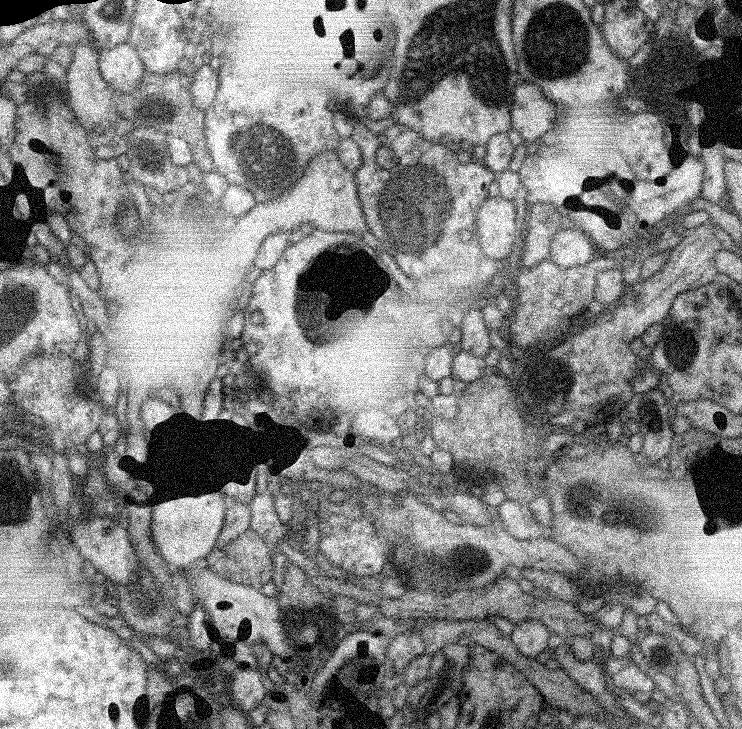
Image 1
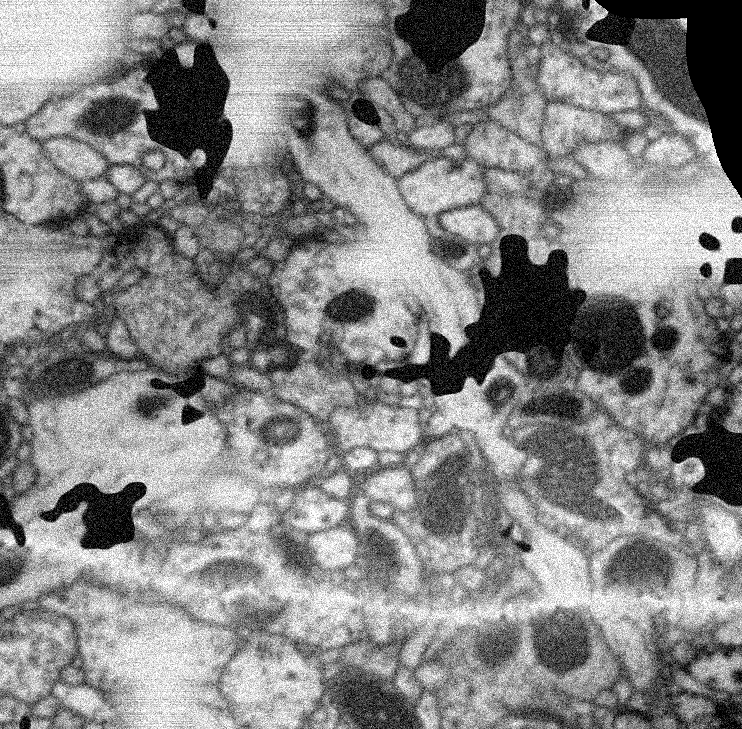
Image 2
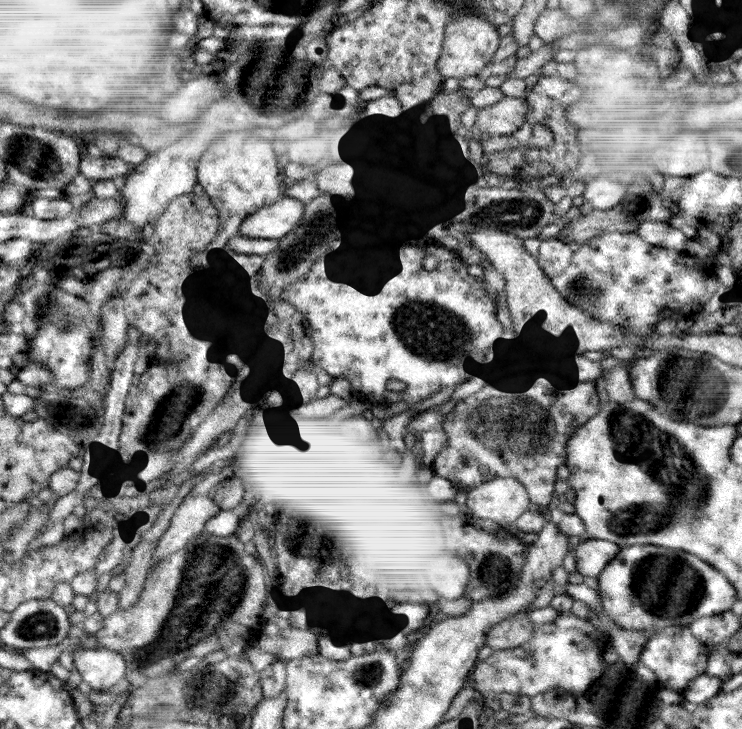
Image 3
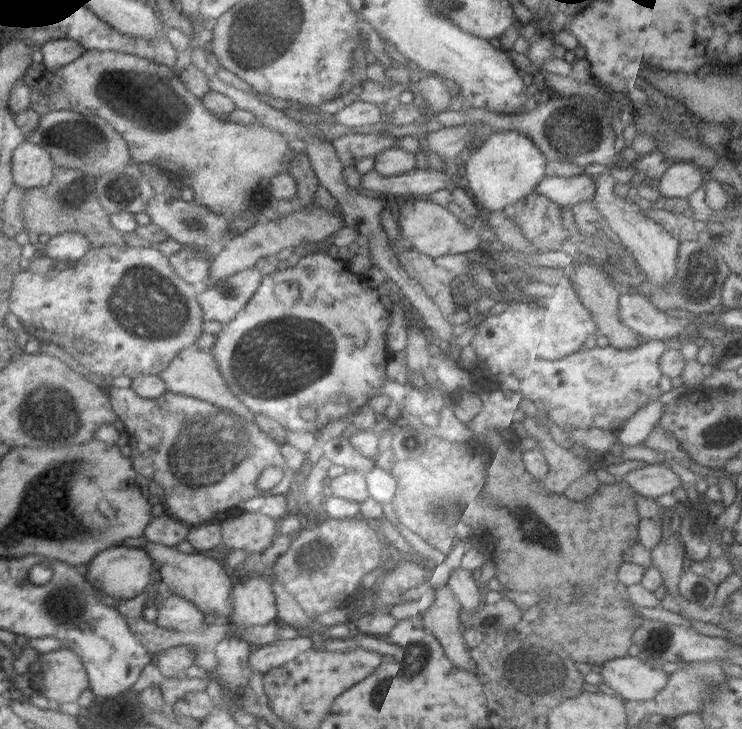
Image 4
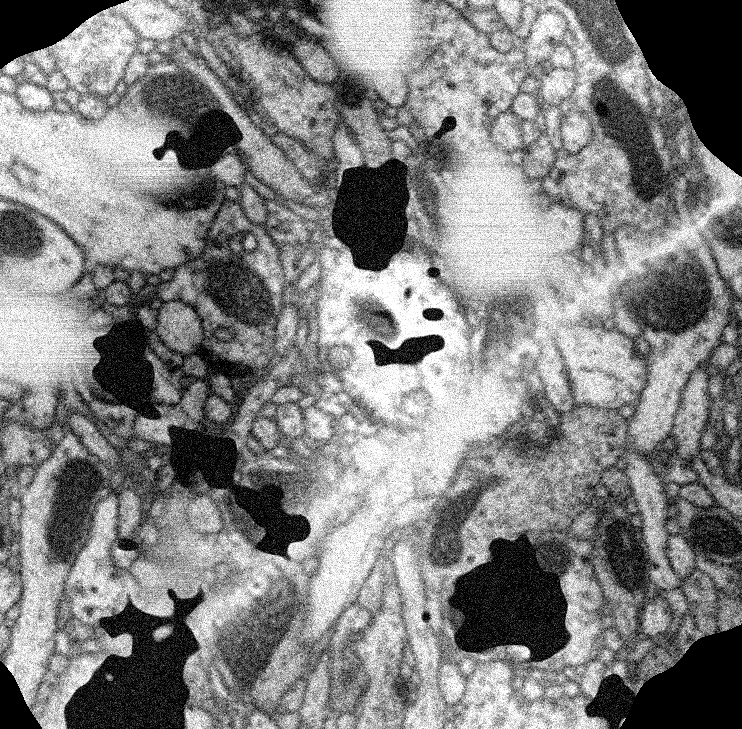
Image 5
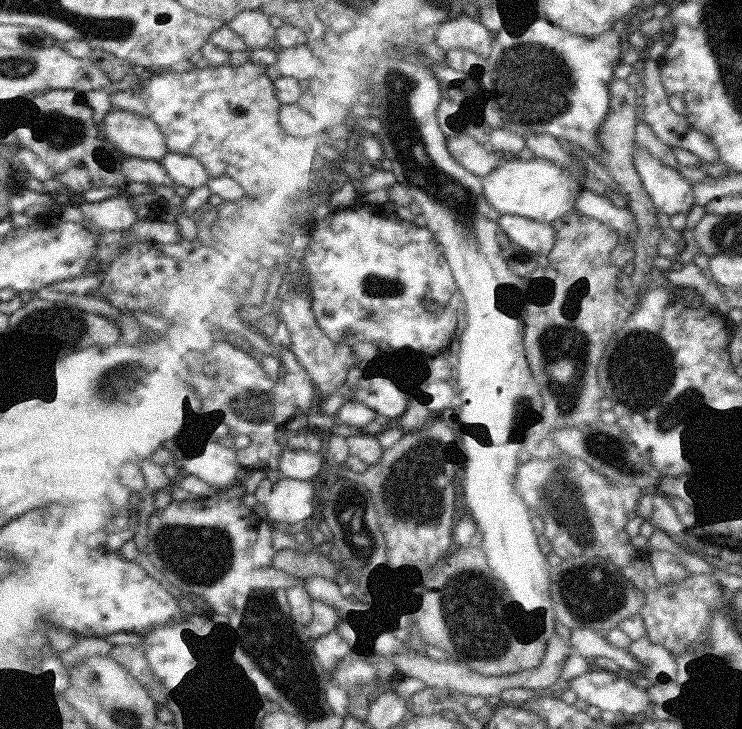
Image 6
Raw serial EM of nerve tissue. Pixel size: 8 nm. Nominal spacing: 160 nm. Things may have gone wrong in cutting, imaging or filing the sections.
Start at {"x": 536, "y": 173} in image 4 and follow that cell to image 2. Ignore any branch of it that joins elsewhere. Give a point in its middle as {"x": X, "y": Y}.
{"x": 446, "y": 183}

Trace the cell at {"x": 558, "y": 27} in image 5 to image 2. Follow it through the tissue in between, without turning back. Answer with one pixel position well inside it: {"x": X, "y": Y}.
{"x": 148, "y": 25}

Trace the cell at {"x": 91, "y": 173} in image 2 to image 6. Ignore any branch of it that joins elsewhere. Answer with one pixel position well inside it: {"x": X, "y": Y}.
{"x": 140, "y": 137}

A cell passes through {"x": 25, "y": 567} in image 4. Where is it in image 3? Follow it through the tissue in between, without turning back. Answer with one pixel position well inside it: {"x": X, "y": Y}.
{"x": 646, "y": 588}

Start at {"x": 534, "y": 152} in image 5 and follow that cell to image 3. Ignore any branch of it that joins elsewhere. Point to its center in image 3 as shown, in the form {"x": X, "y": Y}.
{"x": 447, "y": 107}

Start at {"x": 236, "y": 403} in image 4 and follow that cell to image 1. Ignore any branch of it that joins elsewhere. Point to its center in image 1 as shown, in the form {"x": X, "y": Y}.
{"x": 328, "y": 197}

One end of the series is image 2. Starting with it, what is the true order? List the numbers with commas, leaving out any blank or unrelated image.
2, 6, 5, 3, 1, 4

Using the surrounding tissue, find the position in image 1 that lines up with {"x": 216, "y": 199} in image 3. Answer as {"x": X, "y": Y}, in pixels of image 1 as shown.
{"x": 224, "y": 537}

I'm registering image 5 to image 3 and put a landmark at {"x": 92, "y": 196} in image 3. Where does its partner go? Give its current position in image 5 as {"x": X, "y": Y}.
{"x": 670, "y": 505}

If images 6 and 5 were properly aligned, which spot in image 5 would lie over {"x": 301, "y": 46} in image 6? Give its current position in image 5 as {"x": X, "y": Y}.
{"x": 565, "y": 83}

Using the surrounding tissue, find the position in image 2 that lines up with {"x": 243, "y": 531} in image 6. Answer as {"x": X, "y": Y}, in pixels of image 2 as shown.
{"x": 279, "y": 557}

